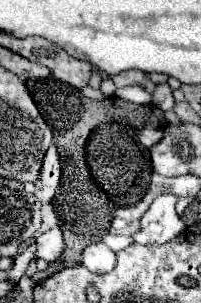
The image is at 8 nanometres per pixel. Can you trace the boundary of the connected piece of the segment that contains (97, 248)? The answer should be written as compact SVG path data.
M93 243L83 251L83 261L81 261L91 273L107 273L115 267L117 255L111 251L105 243Z

